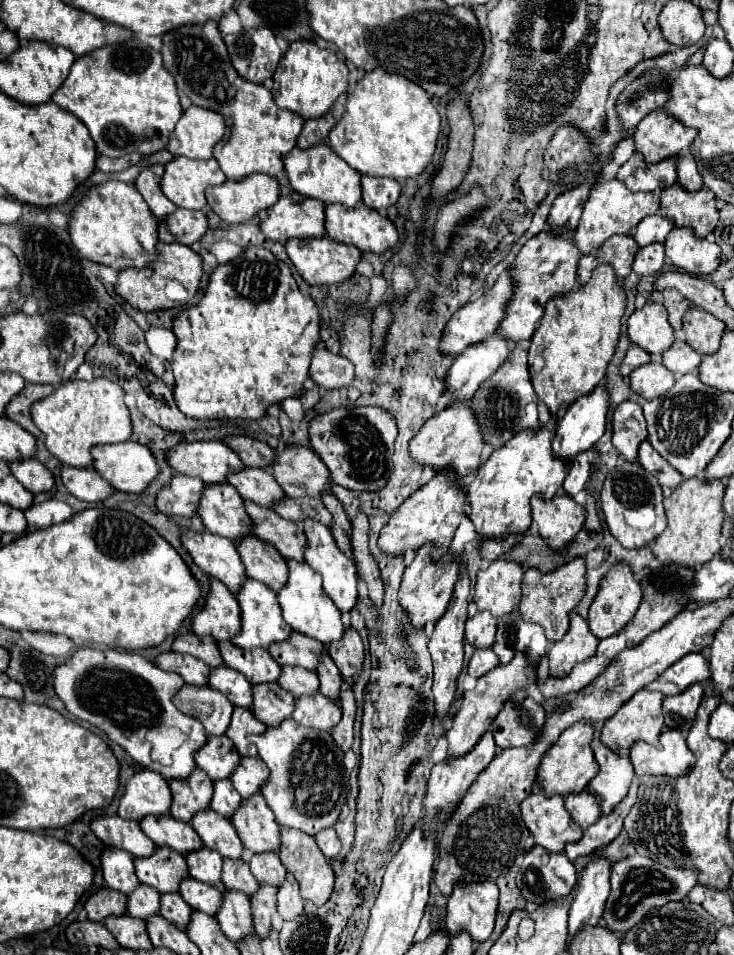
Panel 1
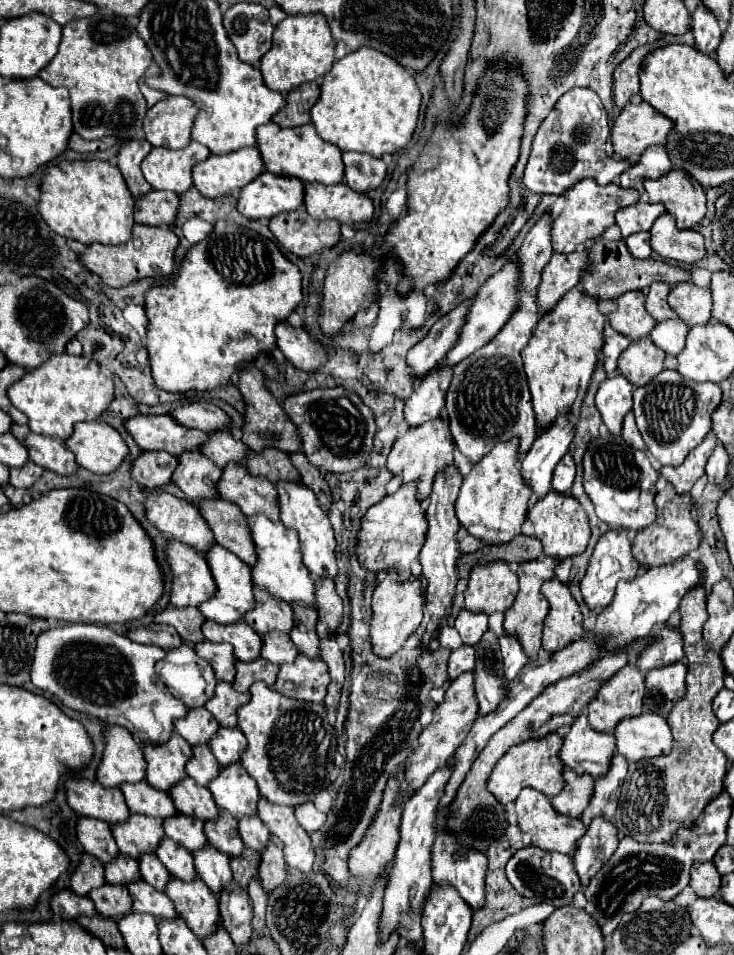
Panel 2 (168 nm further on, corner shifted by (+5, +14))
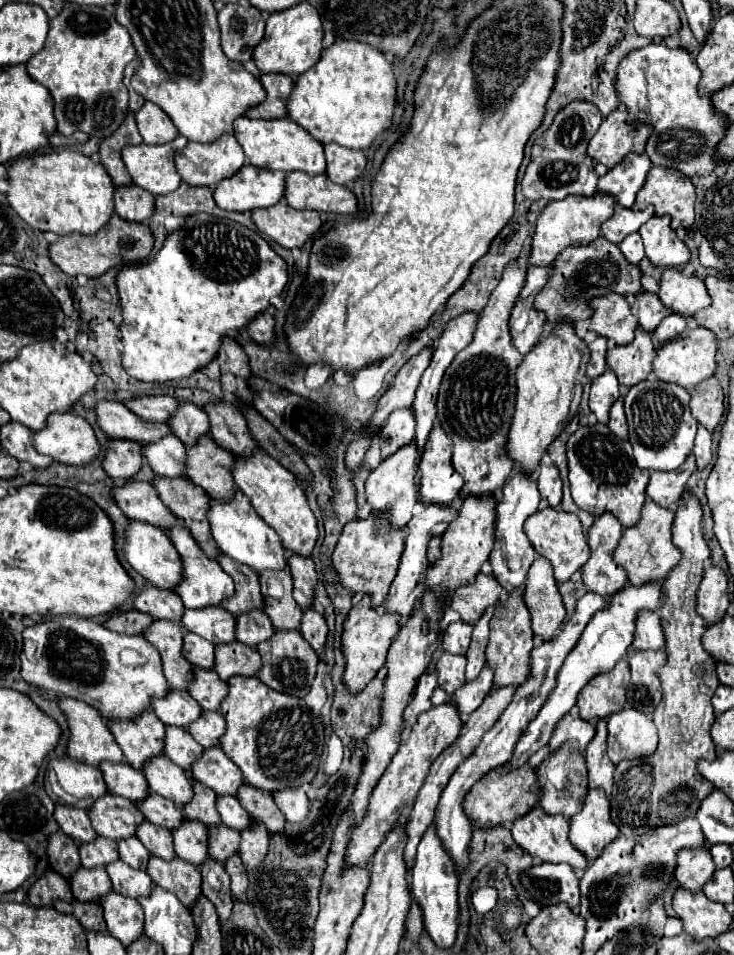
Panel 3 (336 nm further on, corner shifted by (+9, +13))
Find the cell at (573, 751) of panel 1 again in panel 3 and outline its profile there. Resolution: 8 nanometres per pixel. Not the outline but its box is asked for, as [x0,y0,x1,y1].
[463,765,539,827]

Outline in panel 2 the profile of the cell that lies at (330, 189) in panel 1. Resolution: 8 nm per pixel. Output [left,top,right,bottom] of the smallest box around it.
[257,122,343,184]

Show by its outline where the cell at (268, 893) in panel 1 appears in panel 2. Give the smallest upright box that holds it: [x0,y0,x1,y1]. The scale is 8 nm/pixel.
[231,848,261,890]

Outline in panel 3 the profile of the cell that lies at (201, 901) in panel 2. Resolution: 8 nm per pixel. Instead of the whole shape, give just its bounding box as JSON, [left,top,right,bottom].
[147,855,201,907]

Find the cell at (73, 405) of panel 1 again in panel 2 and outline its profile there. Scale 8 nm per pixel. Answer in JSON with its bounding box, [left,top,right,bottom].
[9,352,115,438]

